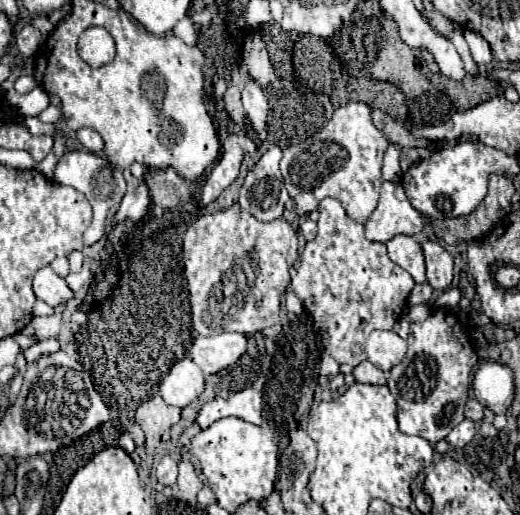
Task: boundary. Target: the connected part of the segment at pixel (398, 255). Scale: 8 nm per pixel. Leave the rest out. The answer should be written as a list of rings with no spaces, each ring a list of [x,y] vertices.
[[[396,235],[386,245],[388,245],[388,255],[396,265],[406,269],[414,277],[416,283],[426,281],[426,267],[424,267],[422,247],[414,237]]]

